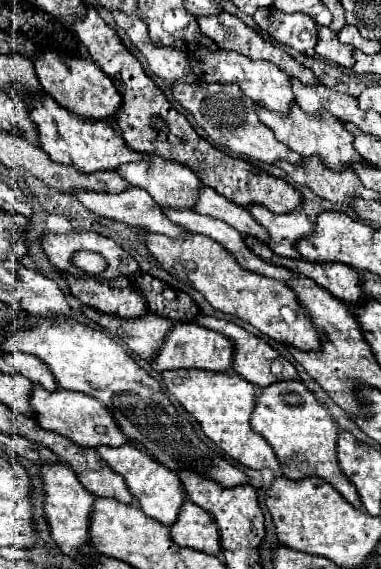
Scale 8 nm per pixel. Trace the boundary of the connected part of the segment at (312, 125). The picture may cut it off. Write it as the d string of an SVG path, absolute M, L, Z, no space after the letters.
M257 101L255 105L257 105L255 109L259 111L259 121L267 123L267 127L273 129L275 139L289 145L301 157L319 155L321 161L331 169L347 169L349 163L363 161L359 153L353 149L353 135L337 119L331 119L331 115L307 115L305 111L301 111L301 107L297 107L297 103L291 103L291 111L285 117L283 115L279 117L273 115L273 111L267 111L263 103Z

